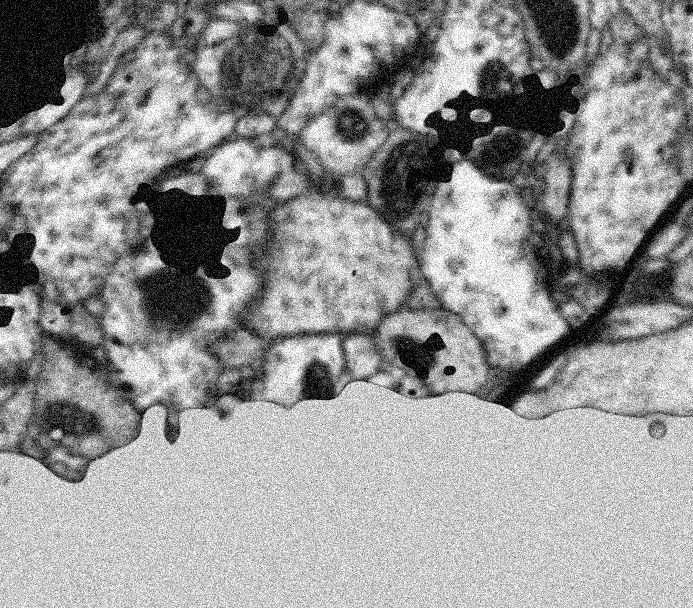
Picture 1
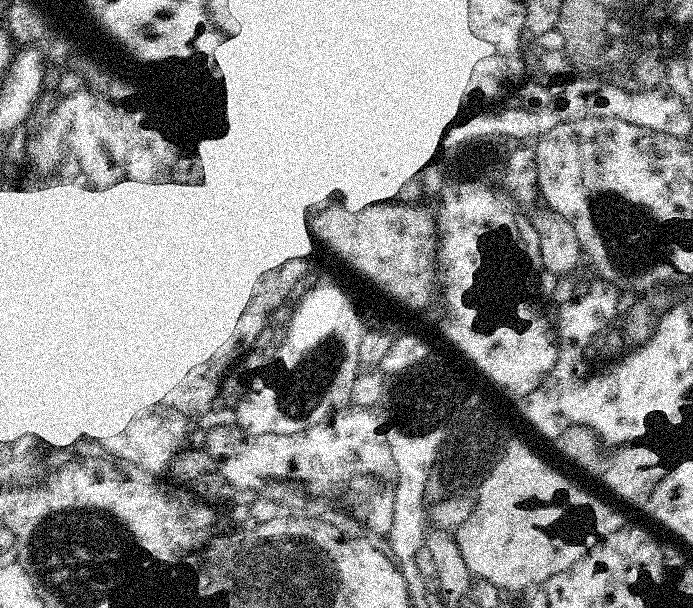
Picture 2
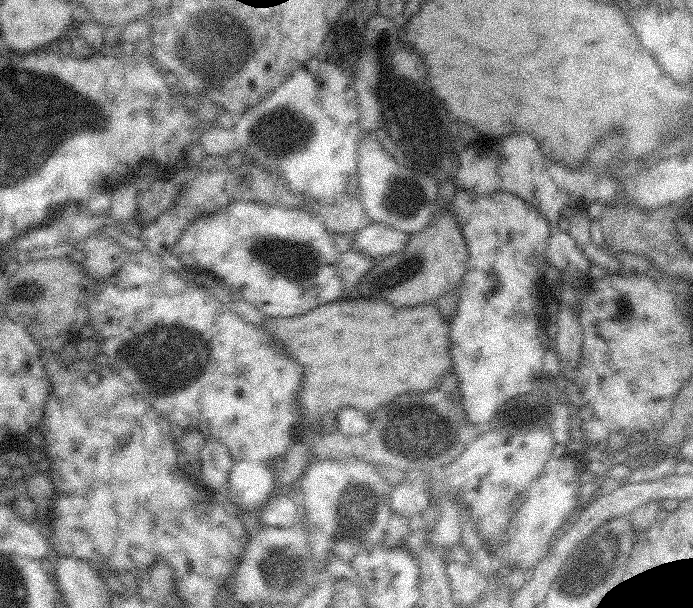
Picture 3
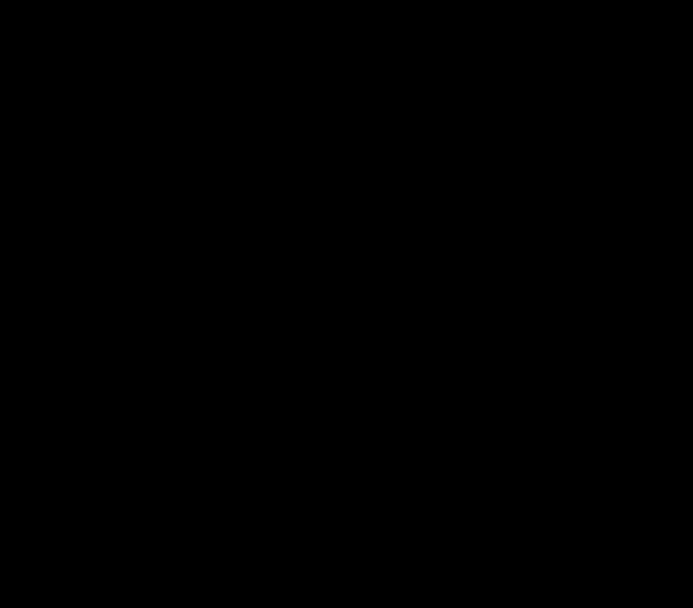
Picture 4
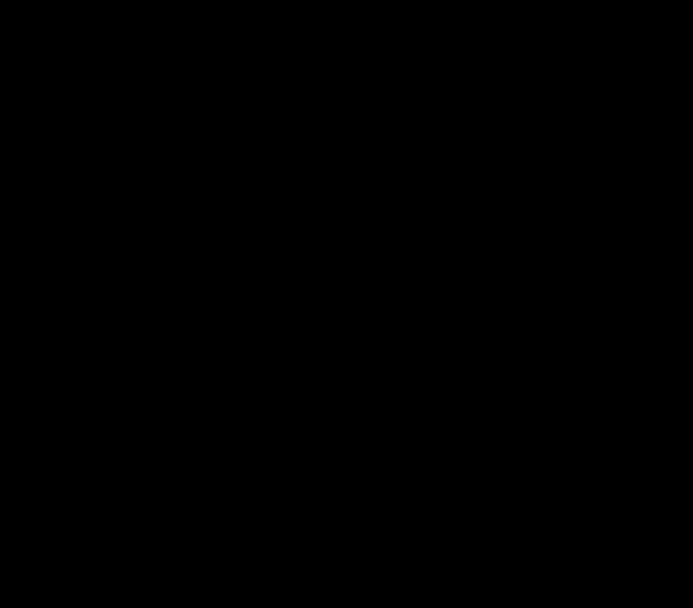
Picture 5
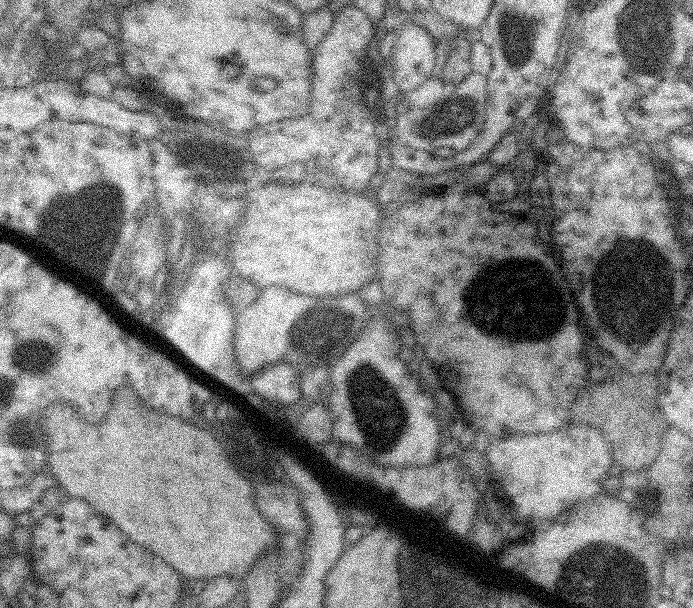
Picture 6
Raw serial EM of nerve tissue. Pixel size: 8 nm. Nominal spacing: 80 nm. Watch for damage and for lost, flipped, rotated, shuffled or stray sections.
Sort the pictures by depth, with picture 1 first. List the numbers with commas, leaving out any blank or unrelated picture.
1, 3, 2, 6

